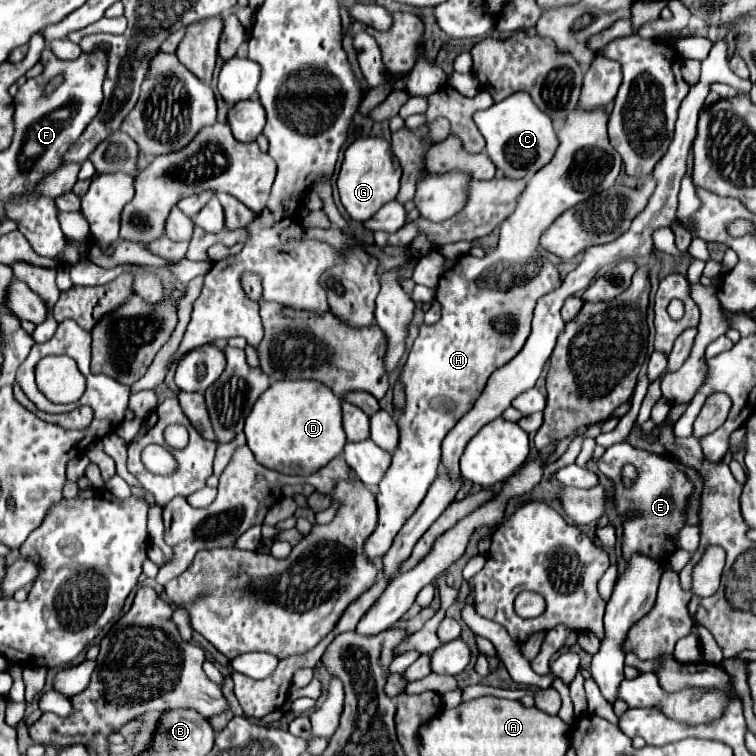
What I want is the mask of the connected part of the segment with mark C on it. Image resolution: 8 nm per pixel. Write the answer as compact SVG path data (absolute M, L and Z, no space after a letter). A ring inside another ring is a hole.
M515 92L507 100L501 100L487 110L475 112L473 120L487 142L487 154L491 162L499 170L503 170L507 178L533 176L539 168L549 164L551 158L555 156L559 138L553 128L553 122L547 114L535 108L527 92Z

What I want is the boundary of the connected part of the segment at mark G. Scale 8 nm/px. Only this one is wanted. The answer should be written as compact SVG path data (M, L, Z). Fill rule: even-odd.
M379 136L357 138L345 150L345 158L343 158L343 164L341 164L341 170L337 176L341 204L345 206L347 214L353 220L365 222L383 204L395 200L395 196L399 192L399 180L401 180L401 168L399 168L399 162L395 160L395 154L391 152L391 144Z

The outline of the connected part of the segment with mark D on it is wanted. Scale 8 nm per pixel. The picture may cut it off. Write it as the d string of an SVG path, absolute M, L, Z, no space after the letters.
M277 380L259 396L245 420L247 446L265 468L307 476L323 468L343 452L343 410L341 400L315 380Z

